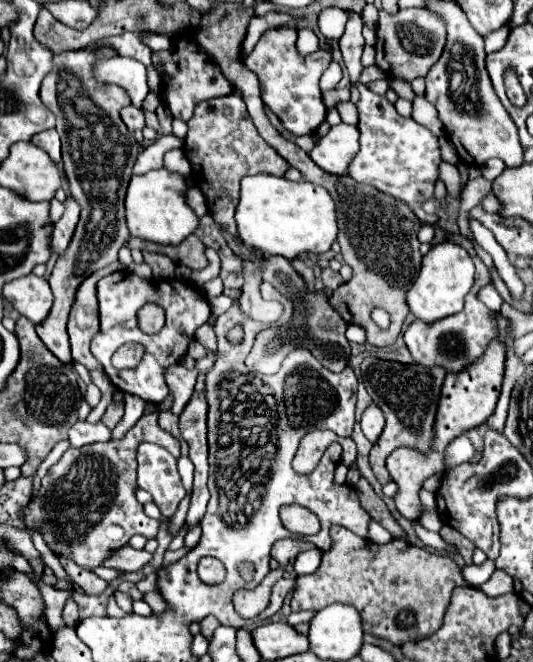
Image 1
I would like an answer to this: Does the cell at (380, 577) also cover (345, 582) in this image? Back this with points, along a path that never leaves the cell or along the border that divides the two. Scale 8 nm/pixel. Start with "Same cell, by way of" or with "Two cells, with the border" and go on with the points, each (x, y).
Same cell, by way of (354, 580)

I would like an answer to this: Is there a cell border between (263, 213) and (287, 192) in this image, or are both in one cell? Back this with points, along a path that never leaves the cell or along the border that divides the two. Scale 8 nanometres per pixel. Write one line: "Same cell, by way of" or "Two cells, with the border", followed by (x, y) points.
Same cell, by way of (276, 205)

